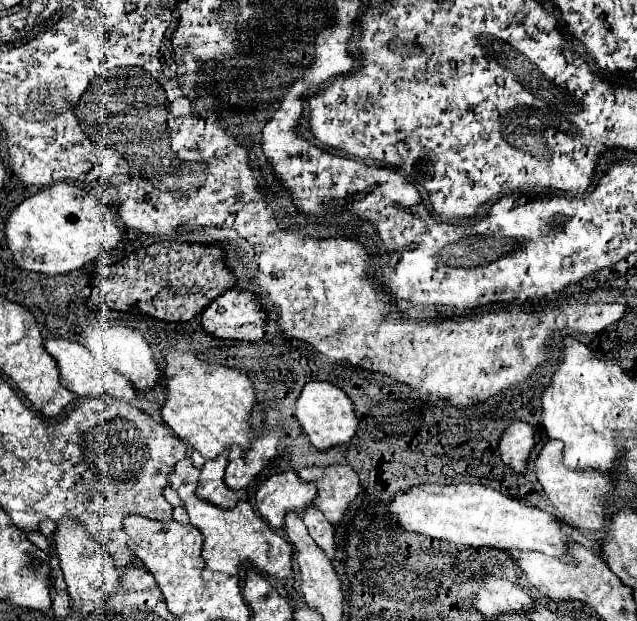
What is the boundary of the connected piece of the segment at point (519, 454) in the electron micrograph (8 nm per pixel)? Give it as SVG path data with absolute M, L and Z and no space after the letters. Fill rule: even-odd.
M512 420L500 440L502 462L508 464L516 474L524 474L528 470L528 460L534 450L534 444L534 428L526 422Z

